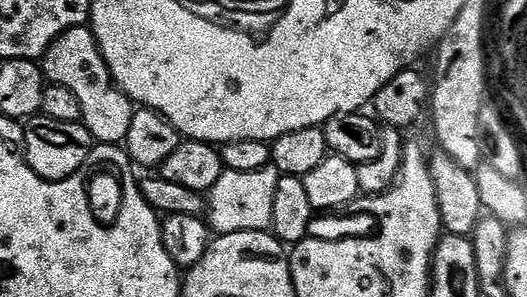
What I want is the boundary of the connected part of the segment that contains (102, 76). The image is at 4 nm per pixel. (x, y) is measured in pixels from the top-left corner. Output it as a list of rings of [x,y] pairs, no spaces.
[[[90,26],[74,27],[61,33],[61,37],[54,39],[44,53],[41,66],[47,83],[65,85],[65,89],[77,93],[77,98],[81,100],[85,126],[96,144],[119,145],[126,140],[129,125],[133,121],[137,107],[131,102],[131,98],[115,84],[109,65],[99,48],[99,42],[95,40],[95,31]]]

